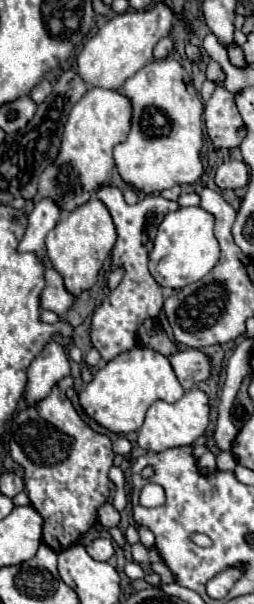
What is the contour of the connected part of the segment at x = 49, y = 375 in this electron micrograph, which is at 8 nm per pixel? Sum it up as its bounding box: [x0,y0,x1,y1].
[26,340,70,404]

